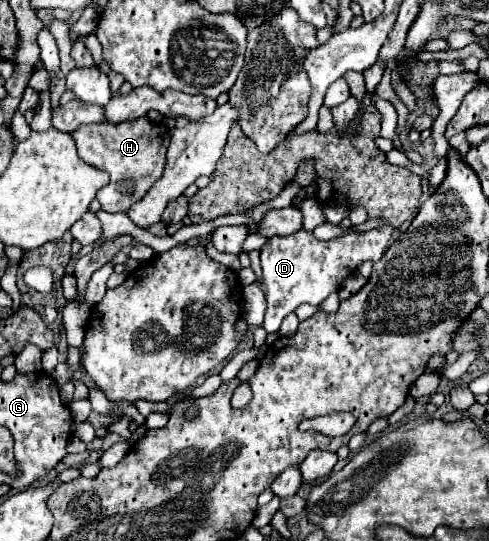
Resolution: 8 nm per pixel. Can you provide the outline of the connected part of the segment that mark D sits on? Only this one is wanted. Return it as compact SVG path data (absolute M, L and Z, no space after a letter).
M381 228L371 232L347 232L341 238L321 242L313 232L299 230L289 236L273 236L261 248L263 280L259 282L267 298L267 314L263 328L271 334L277 332L283 318L295 312L301 304L319 306L331 292L335 292L345 278L357 272L365 260L377 262L389 246L389 238L395 228Z

